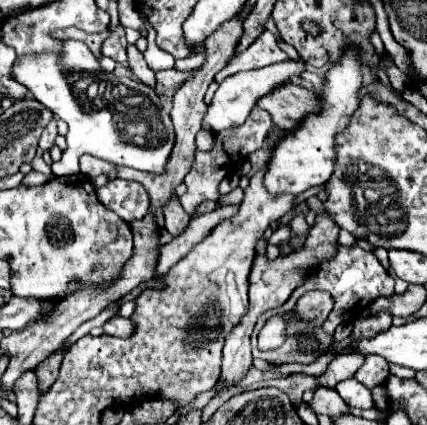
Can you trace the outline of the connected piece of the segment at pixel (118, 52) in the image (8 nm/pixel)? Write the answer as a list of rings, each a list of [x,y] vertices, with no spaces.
[[[117,27],[111,31],[111,35],[103,43],[103,55],[111,57],[117,63],[127,63],[127,41],[123,27]]]

